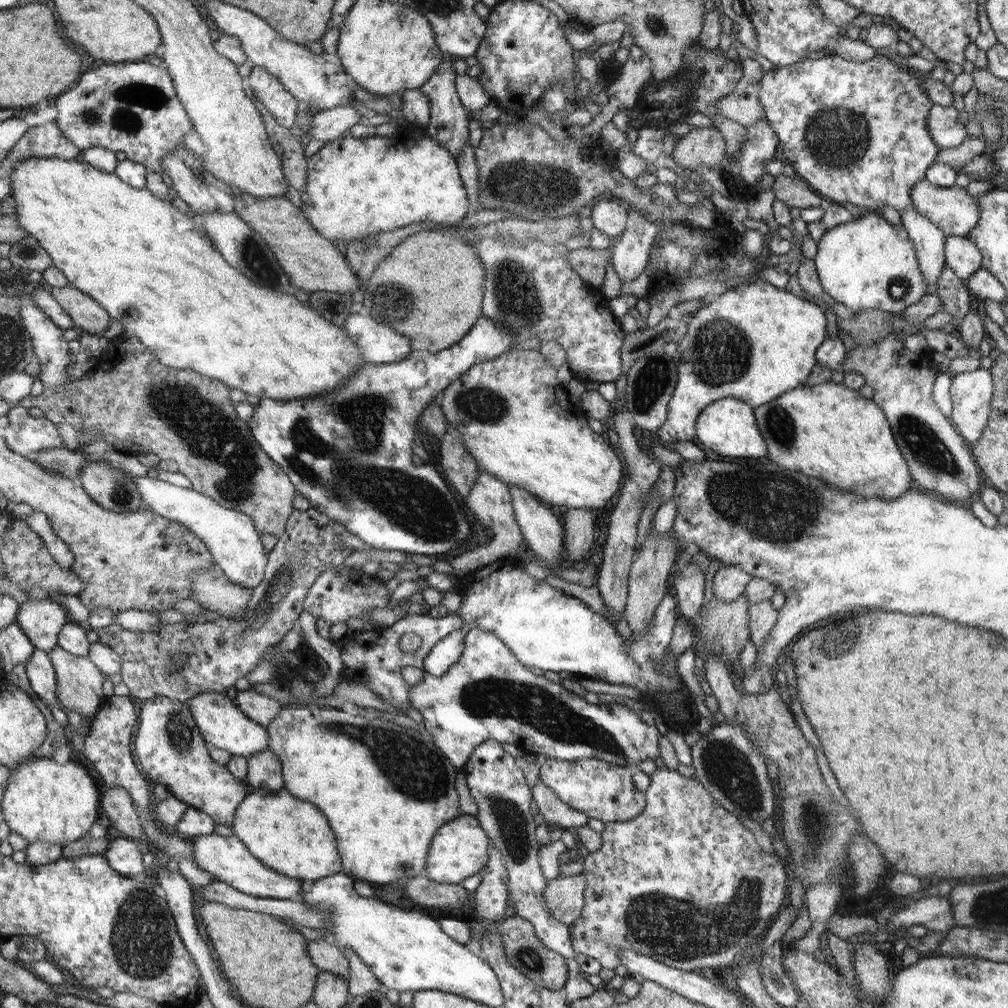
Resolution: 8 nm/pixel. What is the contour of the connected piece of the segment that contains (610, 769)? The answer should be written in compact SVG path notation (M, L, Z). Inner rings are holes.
M545 758L541 761L539 770L539 779L548 785L554 791L554 794L572 809L584 812L588 819L596 818L601 822L626 822L632 818L638 818L642 814L642 810L646 810L647 792L637 789L636 783L633 781L632 768L615 765L598 758L583 758L579 761L558 760L556 758Z

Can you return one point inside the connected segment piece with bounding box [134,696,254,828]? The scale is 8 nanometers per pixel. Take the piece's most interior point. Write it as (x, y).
(169, 747)

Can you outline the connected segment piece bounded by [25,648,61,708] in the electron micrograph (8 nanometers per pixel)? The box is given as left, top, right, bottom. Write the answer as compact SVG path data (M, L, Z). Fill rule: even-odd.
M37 648L30 660L25 663L25 669L34 694L46 704L61 708L57 704L56 668L49 653Z

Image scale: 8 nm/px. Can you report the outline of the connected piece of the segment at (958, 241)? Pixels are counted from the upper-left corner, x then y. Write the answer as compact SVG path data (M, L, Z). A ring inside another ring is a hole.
M949 236L945 242L945 264L961 279L970 278L983 266L981 250L967 236Z

